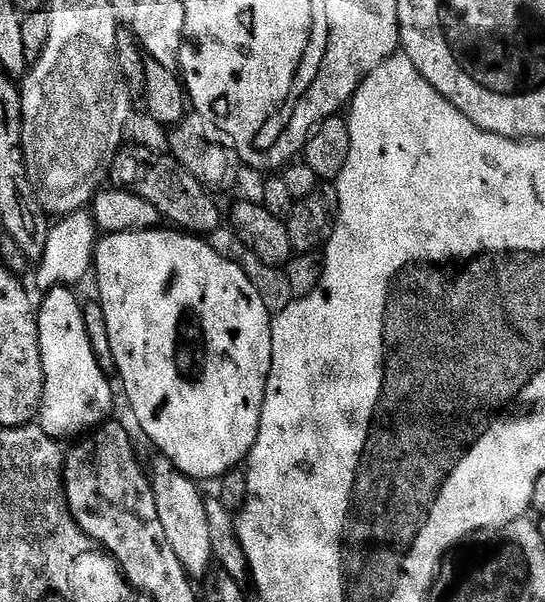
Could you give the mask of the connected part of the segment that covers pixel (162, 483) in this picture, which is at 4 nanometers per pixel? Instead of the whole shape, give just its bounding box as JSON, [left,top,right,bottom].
[150,455,213,579]

